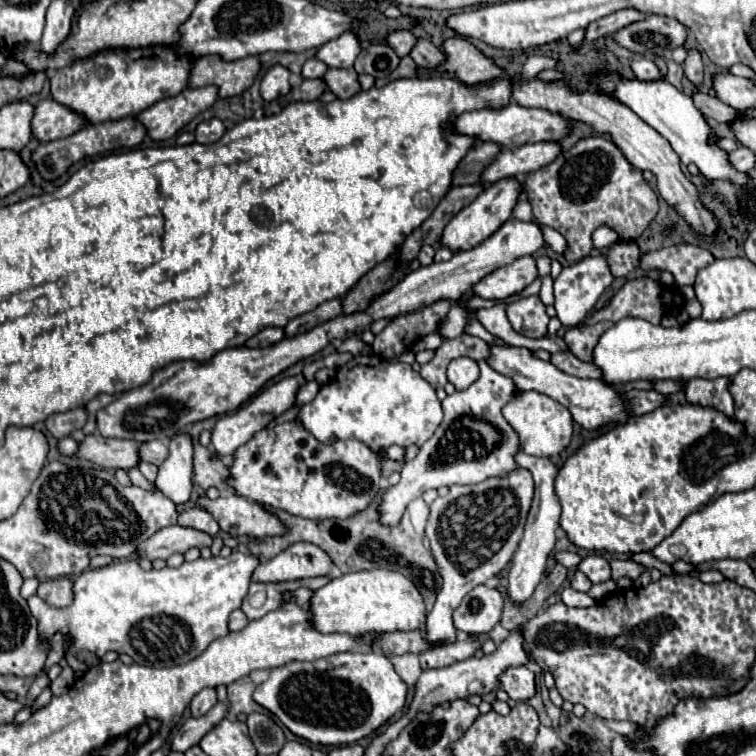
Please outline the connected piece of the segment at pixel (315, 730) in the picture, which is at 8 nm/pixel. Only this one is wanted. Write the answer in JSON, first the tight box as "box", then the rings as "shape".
{"box":[253,652,407,746],"shape":[[[339,652],[313,662],[289,662],[281,668],[273,668],[267,682],[259,684],[253,692],[253,700],[275,714],[295,736],[313,744],[341,746],[371,736],[393,714],[405,708],[407,684],[395,672],[391,660],[383,652]]]}

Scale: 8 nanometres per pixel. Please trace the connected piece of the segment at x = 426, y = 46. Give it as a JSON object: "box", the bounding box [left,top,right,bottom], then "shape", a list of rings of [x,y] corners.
{"box":[409,38,445,70],"shape":[[[423,38],[417,42],[417,46],[413,48],[413,52],[409,56],[417,62],[417,66],[423,66],[429,70],[437,68],[445,62],[445,54],[437,46],[433,46],[429,40],[423,40]]]}

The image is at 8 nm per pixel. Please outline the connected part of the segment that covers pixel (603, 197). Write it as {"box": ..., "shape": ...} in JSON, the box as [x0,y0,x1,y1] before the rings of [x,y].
{"box":[525,134,659,262],"shape":[[[605,134],[583,138],[569,150],[559,152],[559,156],[553,162],[549,162],[547,166],[543,166],[535,172],[529,172],[525,176],[525,190],[533,204],[533,214],[535,214],[537,222],[545,224],[549,228],[555,228],[567,240],[567,250],[563,252],[563,256],[569,262],[579,262],[581,258],[589,256],[589,252],[593,250],[591,234],[599,226],[609,226],[611,230],[615,230],[619,234],[619,240],[627,242],[627,240],[639,238],[647,230],[649,222],[659,212],[659,198],[653,192],[653,188],[645,182],[643,172],[639,168],[631,166],[627,162],[627,158],[623,156],[621,148],[617,144],[613,144],[613,140],[607,138]]]}

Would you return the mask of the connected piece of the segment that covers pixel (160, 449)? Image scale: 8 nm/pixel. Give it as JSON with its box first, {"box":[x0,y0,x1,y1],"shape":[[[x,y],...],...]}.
{"box":[141,440,169,464],"shape":[[[153,440],[153,442],[145,442],[141,446],[141,460],[143,462],[151,462],[151,464],[163,464],[165,458],[169,456],[169,448],[159,442],[159,440]]]}

